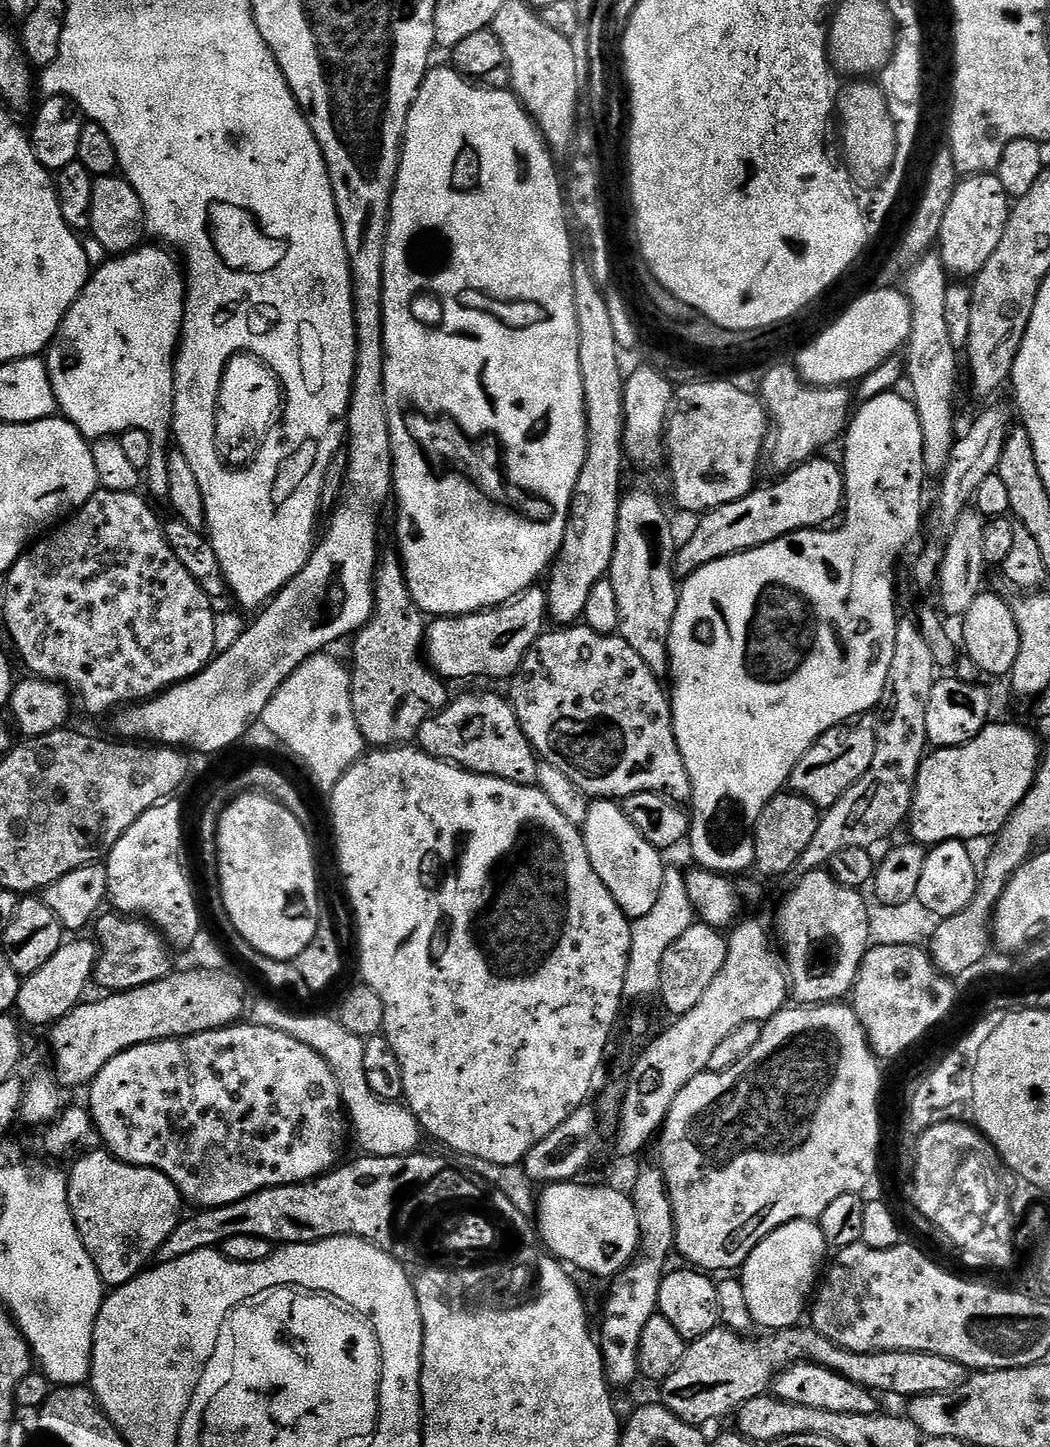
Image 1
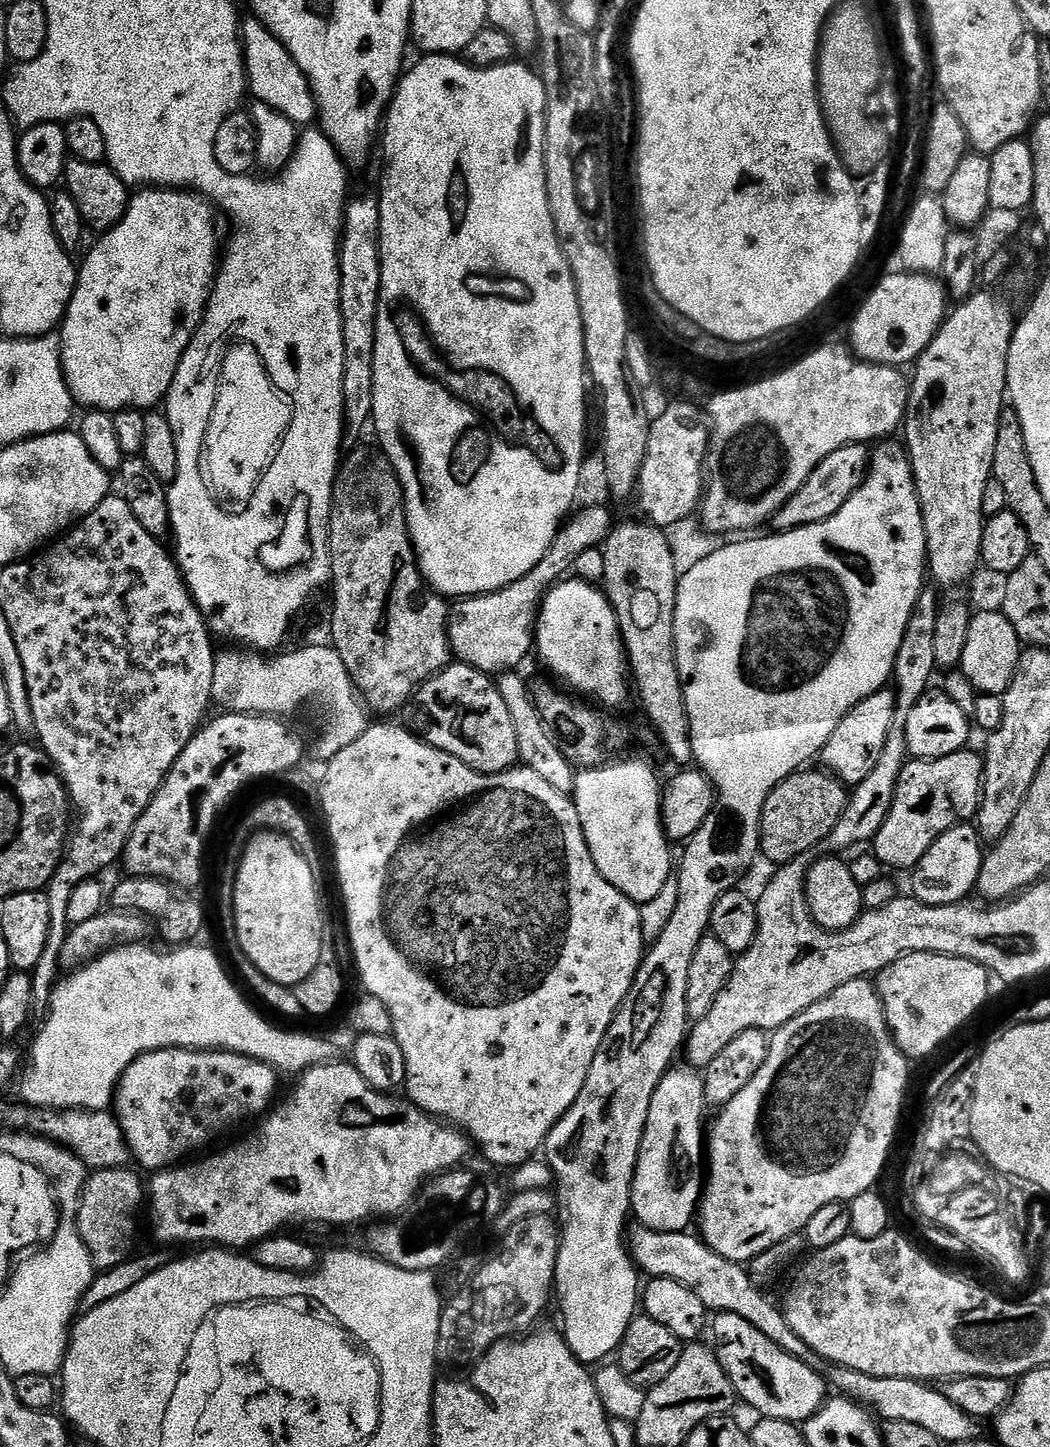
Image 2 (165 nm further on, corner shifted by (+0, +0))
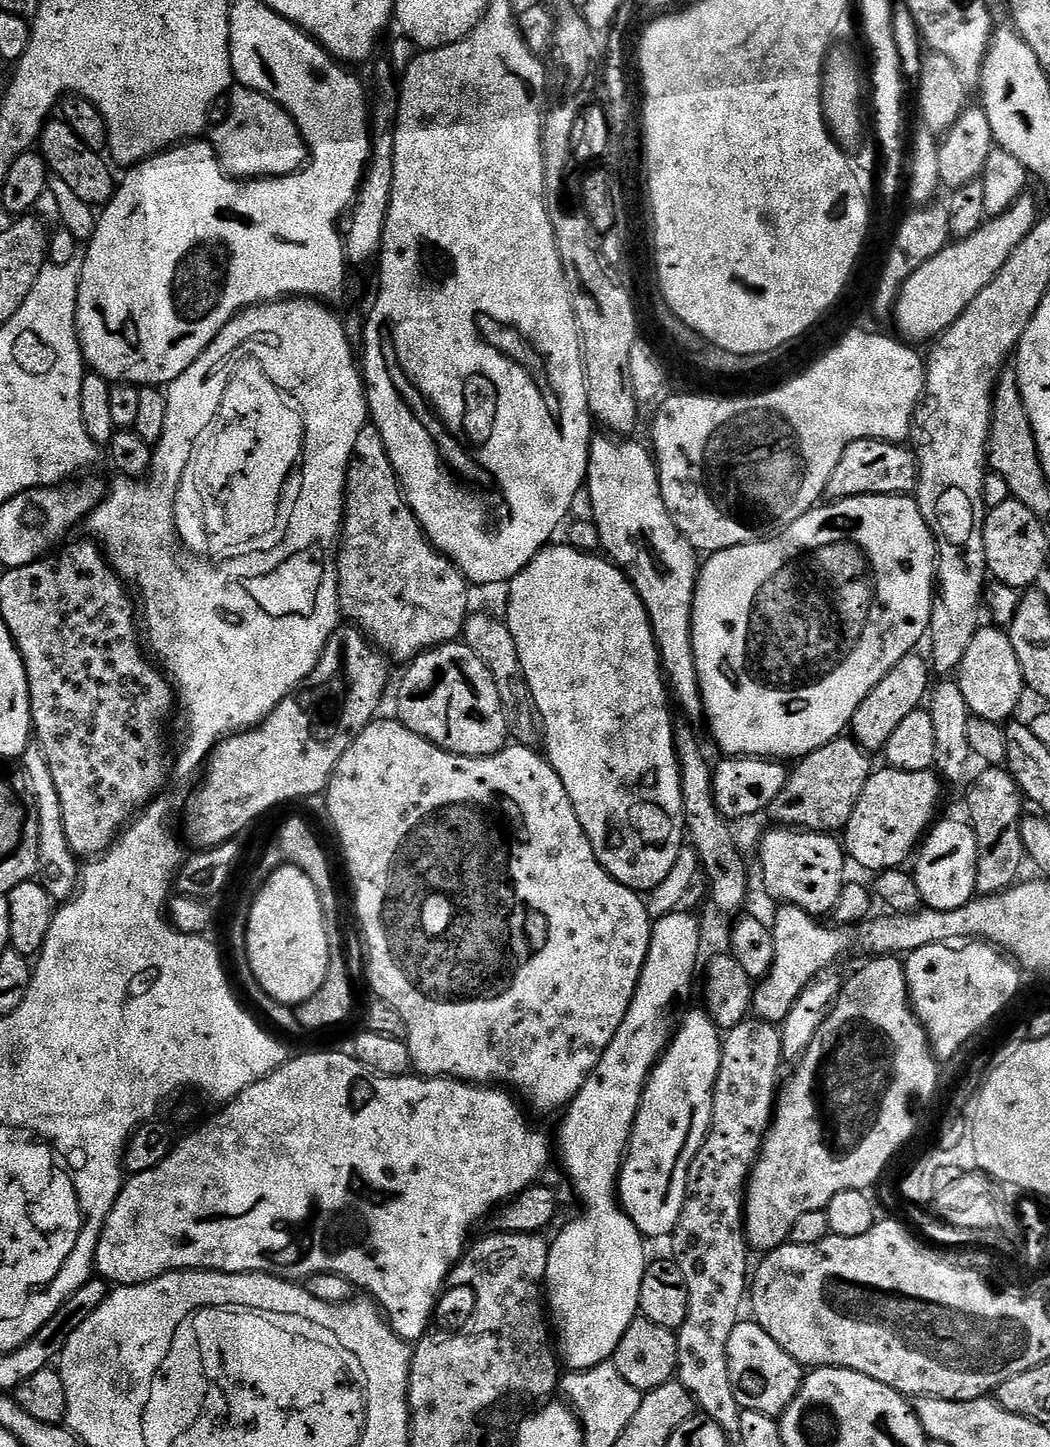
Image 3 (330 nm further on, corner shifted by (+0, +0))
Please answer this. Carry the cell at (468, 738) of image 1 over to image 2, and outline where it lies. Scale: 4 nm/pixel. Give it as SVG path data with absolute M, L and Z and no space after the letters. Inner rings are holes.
M449 663L443 672L431 676L416 689L412 699L402 709L403 716L403 727L413 736L438 750L450 753L475 772L506 772L509 768L517 767L520 758L518 734L514 734L514 722L510 718L506 702L502 702L502 694L496 688L496 680L487 672L479 672L469 664Z

